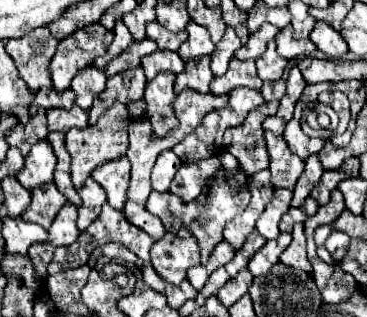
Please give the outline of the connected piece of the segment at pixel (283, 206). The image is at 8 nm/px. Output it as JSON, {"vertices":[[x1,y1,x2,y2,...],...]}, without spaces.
{"vertices":[[275,188,273,200,267,204,265,212,257,220,257,230,263,238,275,240,279,236,279,220,289,210,291,204,291,192,285,188]]}

